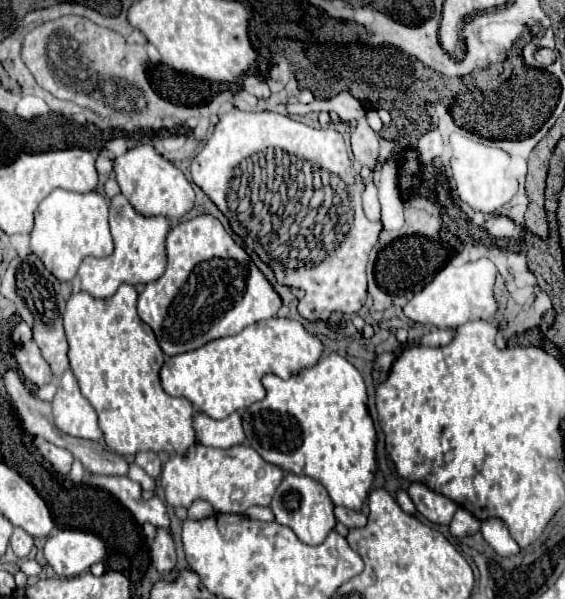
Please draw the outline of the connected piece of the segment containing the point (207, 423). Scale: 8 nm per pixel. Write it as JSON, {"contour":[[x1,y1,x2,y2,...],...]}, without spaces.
{"contour":[[202,412,194,416,194,428,198,442,204,446,214,446,214,448,232,448,234,444,242,444,246,440,244,430,242,430,242,418,240,414,230,414,224,420,214,420]]}

